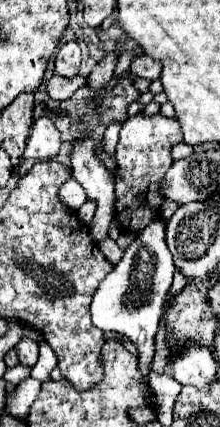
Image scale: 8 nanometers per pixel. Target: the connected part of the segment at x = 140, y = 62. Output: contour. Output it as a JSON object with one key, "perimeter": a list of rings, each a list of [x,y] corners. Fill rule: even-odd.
{"perimeter":[[[140,56],[134,58],[134,62],[130,64],[130,74],[138,76],[138,78],[146,78],[146,80],[158,80],[162,72],[162,64],[150,56]]]}

